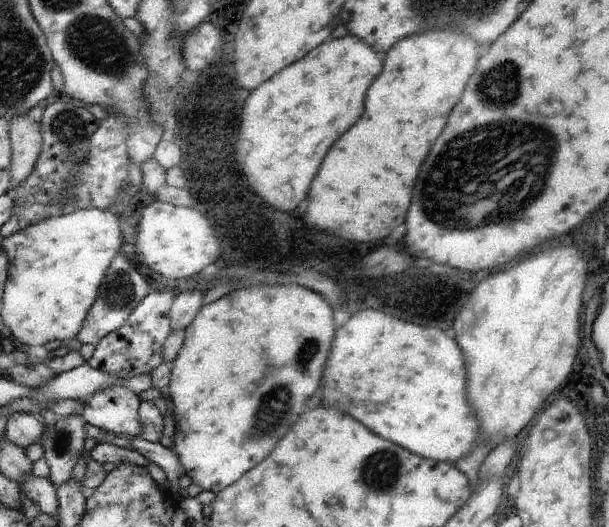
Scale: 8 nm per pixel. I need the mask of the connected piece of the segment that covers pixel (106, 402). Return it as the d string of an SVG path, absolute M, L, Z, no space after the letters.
M122 387L104 389L97 395L89 397L85 404L86 408L81 416L83 416L87 424L98 427L107 433L129 435L131 440L143 436L143 426L141 426L141 420L139 420L141 418L139 416L141 400L129 390Z

